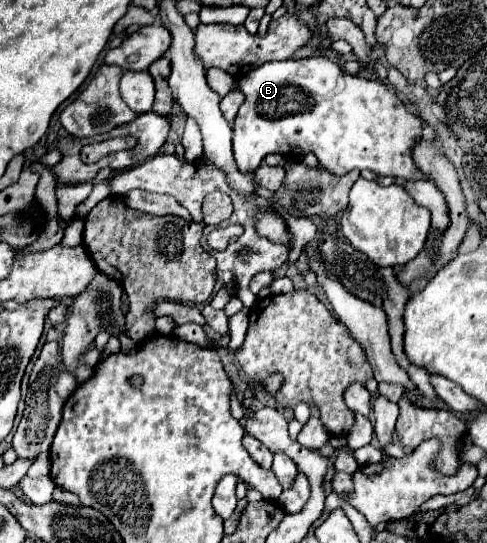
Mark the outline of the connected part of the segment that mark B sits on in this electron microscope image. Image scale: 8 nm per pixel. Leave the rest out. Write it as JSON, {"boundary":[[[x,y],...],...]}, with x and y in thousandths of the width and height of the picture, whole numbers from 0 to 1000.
{"boundary":[[[651,103],[651,107],[626,107],[626,110],[548,114],[548,118],[532,122],[532,125],[524,125],[524,129],[507,133],[499,144],[491,144],[491,166],[499,169],[503,188],[499,188],[499,195],[491,199],[487,217],[524,217],[524,221],[528,221],[528,236],[536,236],[536,243],[528,243],[528,247],[478,247],[478,284],[483,284],[483,298],[487,298],[491,317],[499,317],[499,320],[524,317],[524,313],[532,309],[532,302],[540,298],[540,291],[544,291],[548,284],[556,284],[556,280],[561,280],[561,284],[579,285],[602,284],[602,280],[606,280],[606,287],[618,284],[618,280],[622,280],[622,284],[643,280],[643,284],[651,287],[655,302],[659,302],[671,317],[680,317],[680,320],[688,320],[688,324],[704,324],[704,320],[713,320],[713,317],[721,317],[721,313],[749,313],[749,309],[754,309],[754,313],[762,313],[762,317],[770,317],[770,320],[778,320],[778,324],[811,324],[811,328],[828,328],[828,331],[869,328],[869,320],[864,320],[864,317],[856,313],[856,306],[848,302],[844,273],[848,273],[852,258],[864,254],[864,243],[869,243],[873,228],[869,228],[852,210],[844,210],[844,206],[828,195],[828,188],[815,180],[815,173],[803,169],[803,166],[799,166],[786,151],[778,151],[778,147],[754,147],[754,144],[721,140],[721,136],[704,133],[688,114],[680,114],[680,110],[663,107],[663,103]]]}

